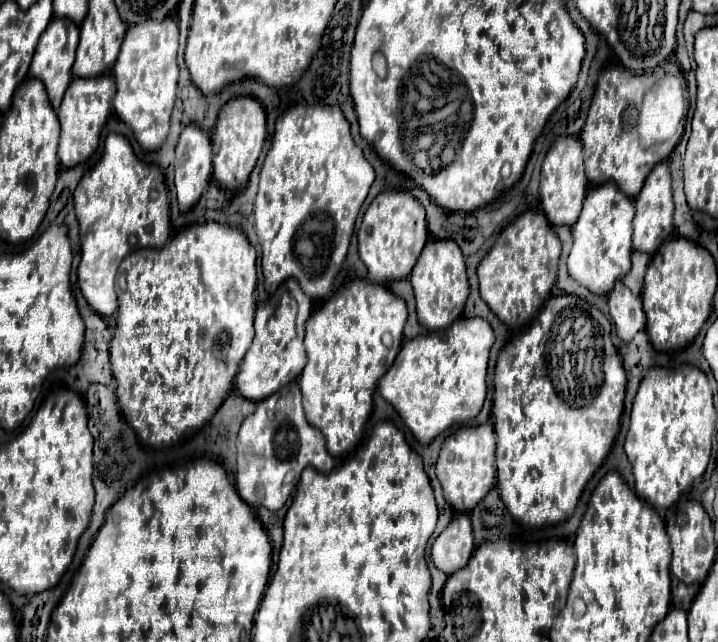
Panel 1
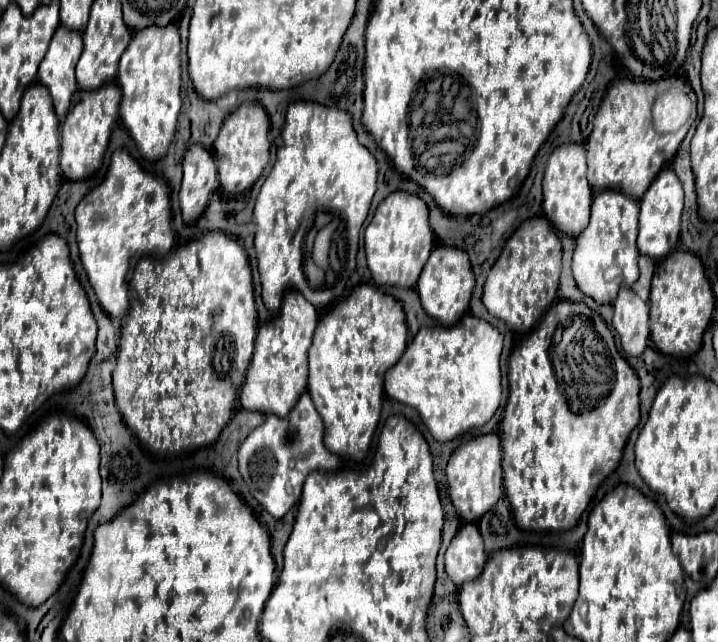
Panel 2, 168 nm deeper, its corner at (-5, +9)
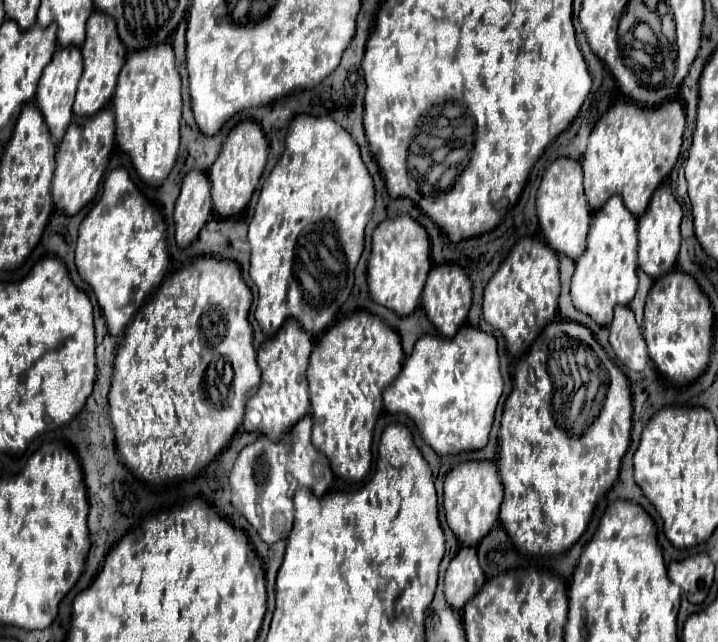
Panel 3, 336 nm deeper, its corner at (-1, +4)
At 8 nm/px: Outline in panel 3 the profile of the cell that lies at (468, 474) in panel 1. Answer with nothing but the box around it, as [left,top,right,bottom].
[444,461,504,547]

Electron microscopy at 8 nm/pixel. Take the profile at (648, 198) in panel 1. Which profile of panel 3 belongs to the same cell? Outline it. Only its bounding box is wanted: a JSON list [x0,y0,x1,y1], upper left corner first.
[638,185,682,279]

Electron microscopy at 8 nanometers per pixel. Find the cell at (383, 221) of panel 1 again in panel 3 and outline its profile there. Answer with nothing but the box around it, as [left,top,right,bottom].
[368,215,430,317]

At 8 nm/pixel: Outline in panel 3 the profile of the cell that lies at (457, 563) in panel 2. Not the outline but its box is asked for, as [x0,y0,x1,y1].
[444,547,486,611]

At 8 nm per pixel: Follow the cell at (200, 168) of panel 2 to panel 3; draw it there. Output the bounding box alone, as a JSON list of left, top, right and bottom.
[174,171,212,249]

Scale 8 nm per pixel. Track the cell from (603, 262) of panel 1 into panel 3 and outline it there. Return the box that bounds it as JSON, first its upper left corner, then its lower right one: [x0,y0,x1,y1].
[572,195,638,327]

